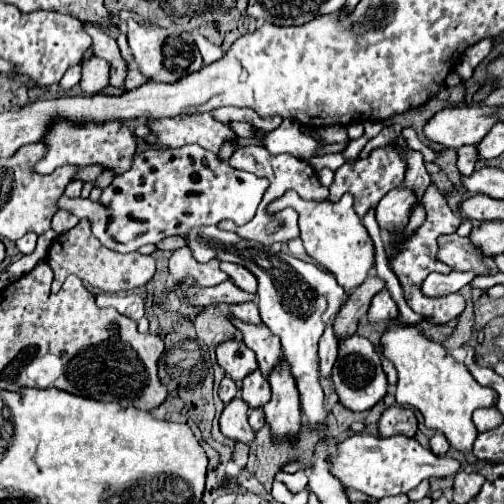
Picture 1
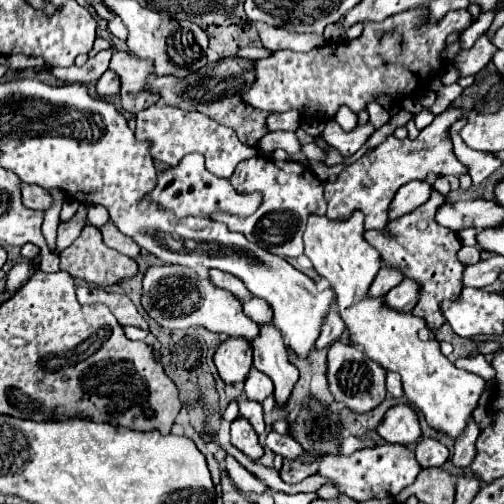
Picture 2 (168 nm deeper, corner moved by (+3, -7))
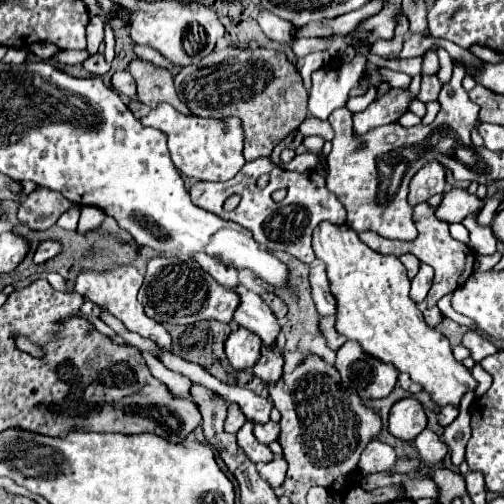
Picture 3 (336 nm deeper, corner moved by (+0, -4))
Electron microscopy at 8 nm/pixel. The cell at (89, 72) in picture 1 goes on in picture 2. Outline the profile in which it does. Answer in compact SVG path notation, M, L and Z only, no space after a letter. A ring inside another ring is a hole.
M107 70L99 80L97 80L97 84L95 84L95 92L97 92L97 96L101 96L101 98L105 98L105 96L111 96L111 94L117 94L119 92L119 76L115 74L115 72L111 72L111 70Z

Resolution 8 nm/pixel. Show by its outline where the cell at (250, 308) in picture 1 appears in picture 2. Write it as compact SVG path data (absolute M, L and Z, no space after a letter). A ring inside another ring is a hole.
M251 298L251 300L243 302L243 312L245 312L245 316L249 316L259 326L269 324L273 318L273 310L261 298Z

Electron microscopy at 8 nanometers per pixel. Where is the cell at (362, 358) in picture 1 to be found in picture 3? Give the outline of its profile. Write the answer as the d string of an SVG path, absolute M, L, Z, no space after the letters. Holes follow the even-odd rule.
M348 341L338 349L336 369L342 375L342 385L362 399L382 399L390 395L398 381L394 365L364 353L356 341Z

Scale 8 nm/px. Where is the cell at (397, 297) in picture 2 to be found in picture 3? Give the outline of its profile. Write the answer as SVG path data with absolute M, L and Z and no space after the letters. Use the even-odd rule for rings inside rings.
M420 265L418 275L412 279L412 287L410 287L410 297L416 303L422 303L432 287L432 279L434 279L434 269L430 265Z

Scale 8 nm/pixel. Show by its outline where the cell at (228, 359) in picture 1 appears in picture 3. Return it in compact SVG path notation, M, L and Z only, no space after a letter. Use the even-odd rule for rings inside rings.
M236 327L228 339L226 339L226 357L230 361L230 365L240 371L240 369L252 369L254 363L260 357L260 337L256 337L256 333Z

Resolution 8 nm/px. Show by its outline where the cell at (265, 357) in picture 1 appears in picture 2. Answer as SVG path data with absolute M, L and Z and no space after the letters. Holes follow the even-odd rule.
M151 266L143 278L141 304L147 314L163 328L203 326L209 332L227 334L231 338L245 338L247 342L253 342L259 336L259 326L243 314L241 302L231 292L215 288L207 278L201 278L195 270L185 266Z

